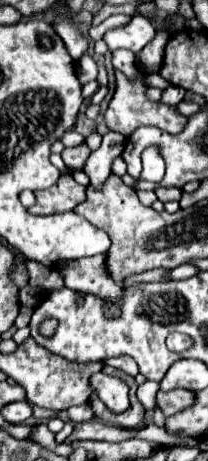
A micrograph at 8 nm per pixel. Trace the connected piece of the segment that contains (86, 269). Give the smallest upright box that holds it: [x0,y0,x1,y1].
[60,254,122,318]

